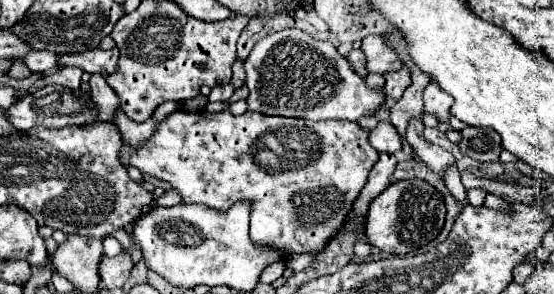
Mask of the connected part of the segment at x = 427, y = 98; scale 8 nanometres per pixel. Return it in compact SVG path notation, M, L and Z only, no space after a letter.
M430 82L424 90L424 114L436 116L440 122L448 124L450 122L450 106L452 106L452 96L442 92L436 82Z

